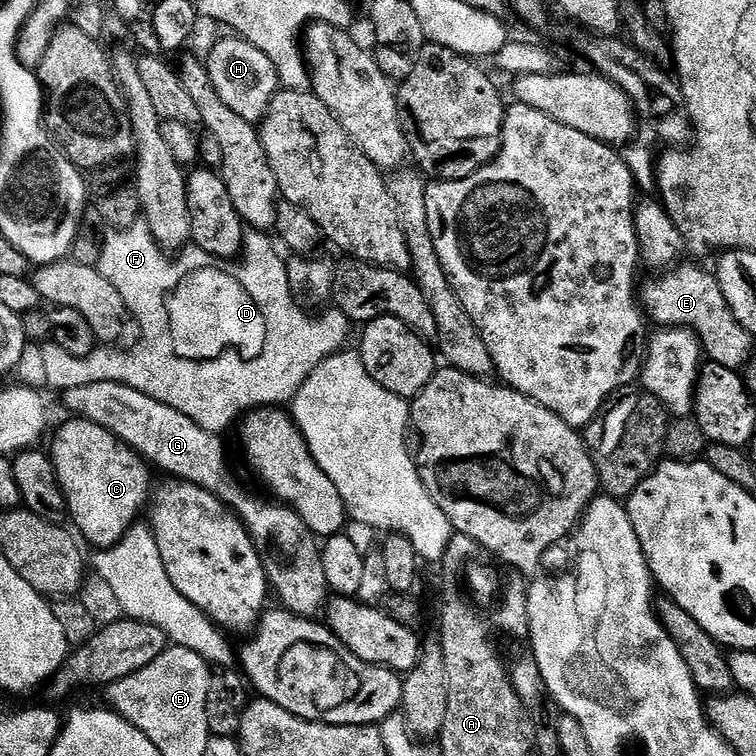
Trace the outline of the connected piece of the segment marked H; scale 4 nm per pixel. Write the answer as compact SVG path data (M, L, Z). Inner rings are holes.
M243 38L220 40L206 56L206 67L214 90L238 118L246 118L246 122L259 125L269 115L272 99L276 96L276 88L281 87L280 75L276 72L274 62L266 58L258 46Z

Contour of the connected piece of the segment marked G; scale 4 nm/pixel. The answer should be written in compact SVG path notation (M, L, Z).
M120 380L78 386L65 391L62 398L65 406L84 420L108 416L106 427L116 435L117 441L123 442L145 461L153 465L156 463L162 471L169 472L169 477L188 480L224 501L239 516L257 548L267 557L268 583L274 596L284 603L281 605L287 611L297 618L312 618L320 607L320 611L325 607L330 589L322 570L322 548L317 537L293 507L272 498L263 500L250 489L244 488L243 482L232 473L228 465L228 456L224 453L224 444L219 435L207 432L186 414L139 393L127 382Z

